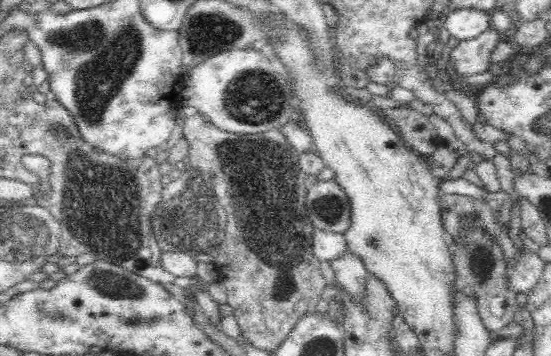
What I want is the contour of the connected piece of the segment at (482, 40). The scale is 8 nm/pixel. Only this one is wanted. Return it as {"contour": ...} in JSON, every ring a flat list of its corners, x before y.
{"contour":[[487,28,471,40,459,41,450,52,450,64,453,75,479,74,490,67,489,58,500,41,500,33]]}

